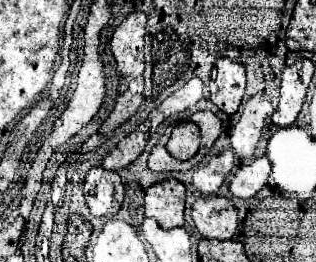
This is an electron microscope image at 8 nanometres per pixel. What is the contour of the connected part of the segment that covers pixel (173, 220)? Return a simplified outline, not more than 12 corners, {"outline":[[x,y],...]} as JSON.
{"outline":[[171,178],[145,192],[145,216],[183,226],[185,186]]}

